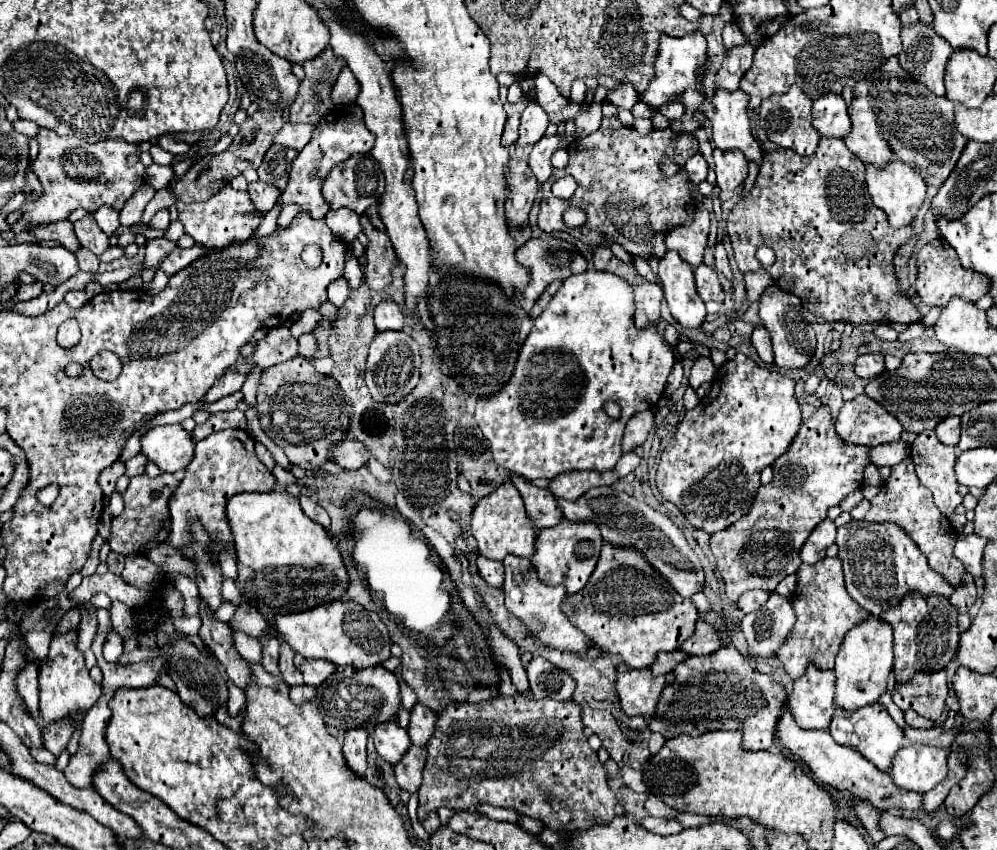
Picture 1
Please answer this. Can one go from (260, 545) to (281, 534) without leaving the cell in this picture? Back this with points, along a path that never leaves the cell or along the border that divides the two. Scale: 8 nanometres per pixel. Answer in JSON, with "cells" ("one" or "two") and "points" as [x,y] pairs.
{"cells":"one","points":[[270,537]]}

